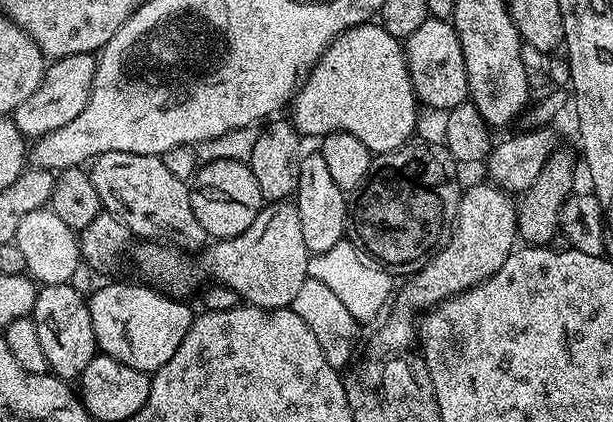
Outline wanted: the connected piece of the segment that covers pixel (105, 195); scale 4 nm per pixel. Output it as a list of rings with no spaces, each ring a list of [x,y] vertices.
[[[103,153],[92,160],[88,172],[102,208],[119,217],[138,240],[163,243],[186,253],[200,252],[206,246],[203,225],[191,209],[190,184],[173,176],[160,155]]]

